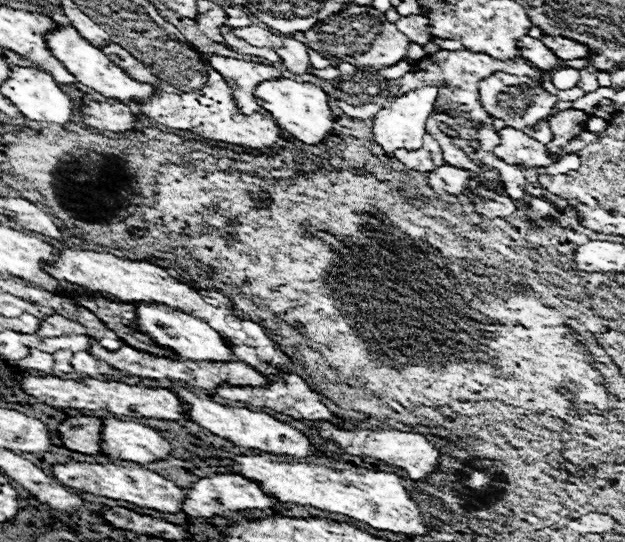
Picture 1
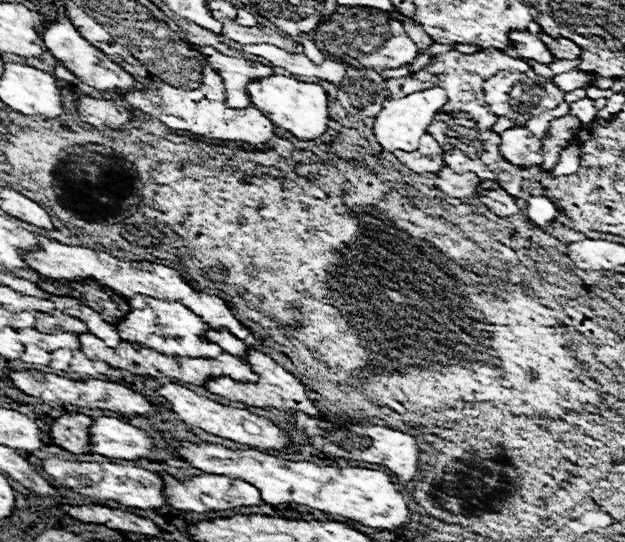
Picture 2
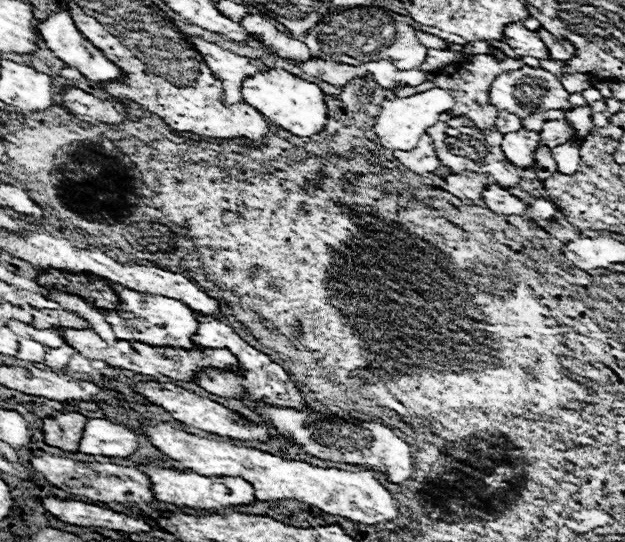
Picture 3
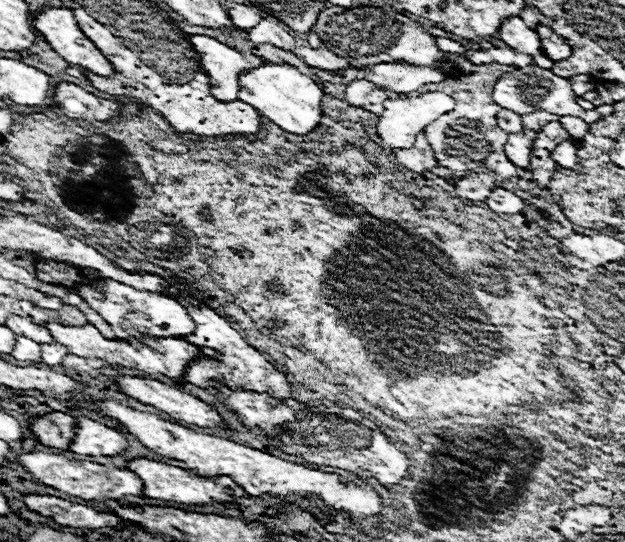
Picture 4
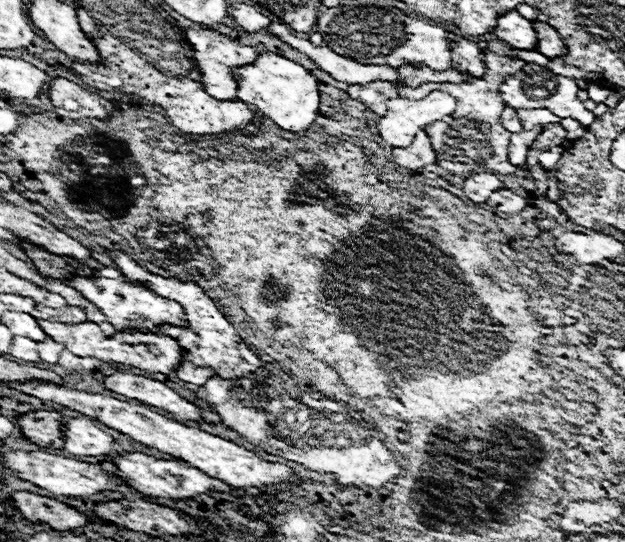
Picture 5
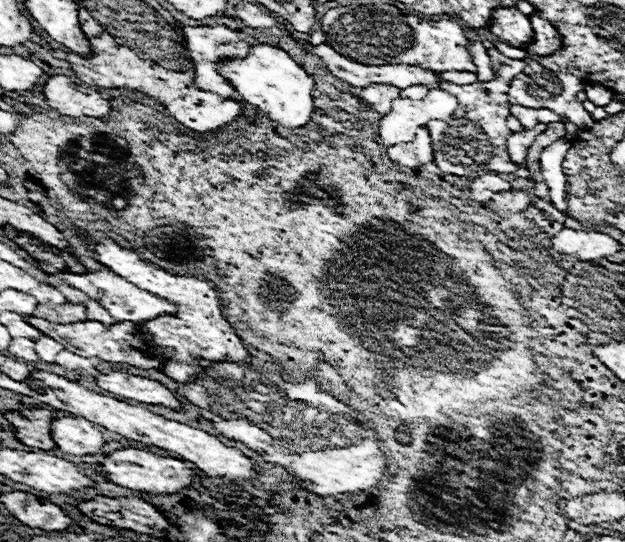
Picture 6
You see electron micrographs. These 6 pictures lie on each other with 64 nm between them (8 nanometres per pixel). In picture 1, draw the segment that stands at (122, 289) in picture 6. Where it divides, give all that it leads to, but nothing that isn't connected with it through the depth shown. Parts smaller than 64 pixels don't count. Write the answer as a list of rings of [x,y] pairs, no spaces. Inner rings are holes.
[[[136,302],[136,326],[140,332],[150,336],[160,348],[172,350],[174,354],[186,360],[234,360],[236,356],[220,342],[220,336],[204,324],[200,318],[194,318],[182,310],[168,308],[162,304]]]

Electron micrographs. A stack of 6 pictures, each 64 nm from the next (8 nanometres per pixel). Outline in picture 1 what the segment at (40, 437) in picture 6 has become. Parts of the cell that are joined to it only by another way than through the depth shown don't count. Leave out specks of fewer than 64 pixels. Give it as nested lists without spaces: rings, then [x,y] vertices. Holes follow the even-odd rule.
[[[70,416],[56,426],[58,438],[68,450],[88,456],[100,456],[100,430],[102,420],[94,416]]]

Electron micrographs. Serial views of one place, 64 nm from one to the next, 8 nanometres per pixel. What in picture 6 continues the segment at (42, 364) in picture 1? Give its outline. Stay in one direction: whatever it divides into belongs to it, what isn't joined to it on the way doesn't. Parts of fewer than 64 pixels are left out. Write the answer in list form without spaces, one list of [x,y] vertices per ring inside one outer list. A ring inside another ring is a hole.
[[[14,338],[8,346],[10,354],[14,354],[16,358],[20,360],[26,360],[26,362],[38,362],[38,354],[34,350],[34,342],[28,340],[28,338]]]

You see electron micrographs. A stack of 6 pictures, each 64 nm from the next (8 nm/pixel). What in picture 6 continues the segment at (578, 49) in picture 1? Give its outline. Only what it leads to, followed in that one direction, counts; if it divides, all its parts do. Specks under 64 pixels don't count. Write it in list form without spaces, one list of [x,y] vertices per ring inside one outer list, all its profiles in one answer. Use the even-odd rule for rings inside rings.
[[[530,14],[528,18],[530,18],[534,34],[532,34],[532,40],[524,46],[524,50],[530,56],[548,56],[562,48],[562,36],[548,20],[540,18],[538,14]]]

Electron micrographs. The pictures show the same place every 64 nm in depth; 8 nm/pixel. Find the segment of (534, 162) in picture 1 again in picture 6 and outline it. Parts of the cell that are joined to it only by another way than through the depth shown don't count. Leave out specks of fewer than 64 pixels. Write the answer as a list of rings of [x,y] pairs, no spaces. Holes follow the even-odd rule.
[[[536,124],[534,128],[530,130],[522,130],[522,132],[512,132],[508,136],[508,154],[510,154],[510,160],[514,164],[524,164],[526,160],[526,150],[530,148],[532,140],[546,130],[546,124]]]

